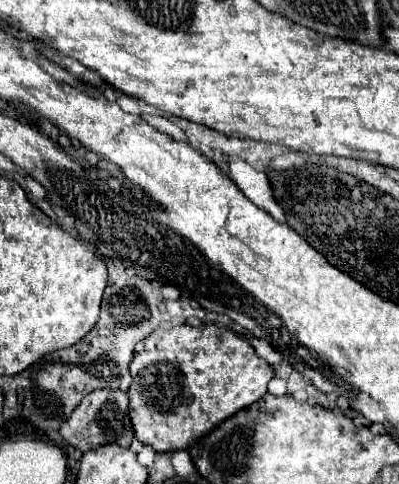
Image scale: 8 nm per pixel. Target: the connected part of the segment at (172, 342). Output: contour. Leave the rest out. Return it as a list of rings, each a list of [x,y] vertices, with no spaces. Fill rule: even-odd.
[[[179,325],[169,331],[157,329],[143,339],[143,349],[135,353],[131,361],[131,377],[133,381],[127,395],[131,399],[129,417],[135,437],[155,453],[173,453],[179,449],[189,449],[195,441],[213,431],[213,427],[243,407],[259,401],[267,393],[267,383],[273,377],[273,369],[261,357],[257,357],[247,339],[227,327],[219,327],[219,339],[213,339],[207,337],[205,325]]]

